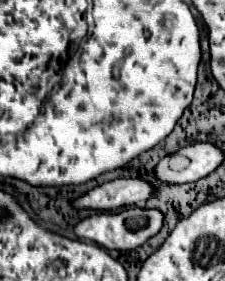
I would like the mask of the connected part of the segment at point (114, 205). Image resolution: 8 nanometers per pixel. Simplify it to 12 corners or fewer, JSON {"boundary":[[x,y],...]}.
{"boundary":[[115,179],[73,201],[75,209],[113,211],[141,205],[153,187]]}

